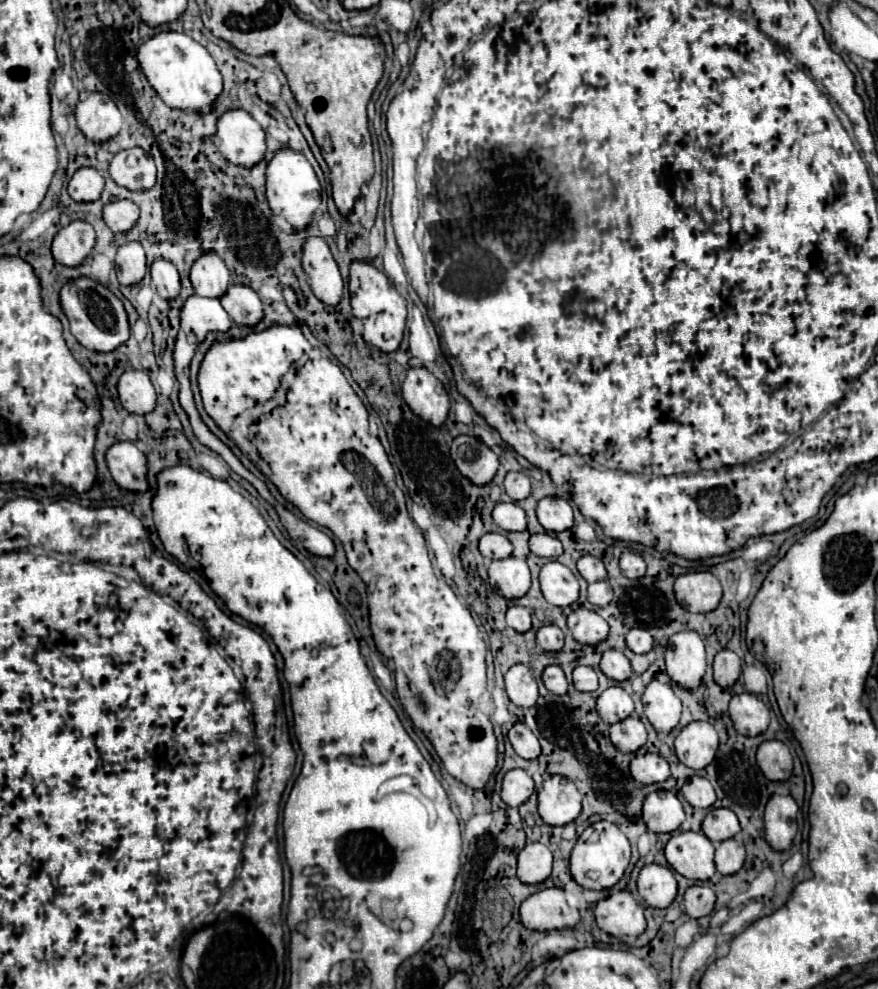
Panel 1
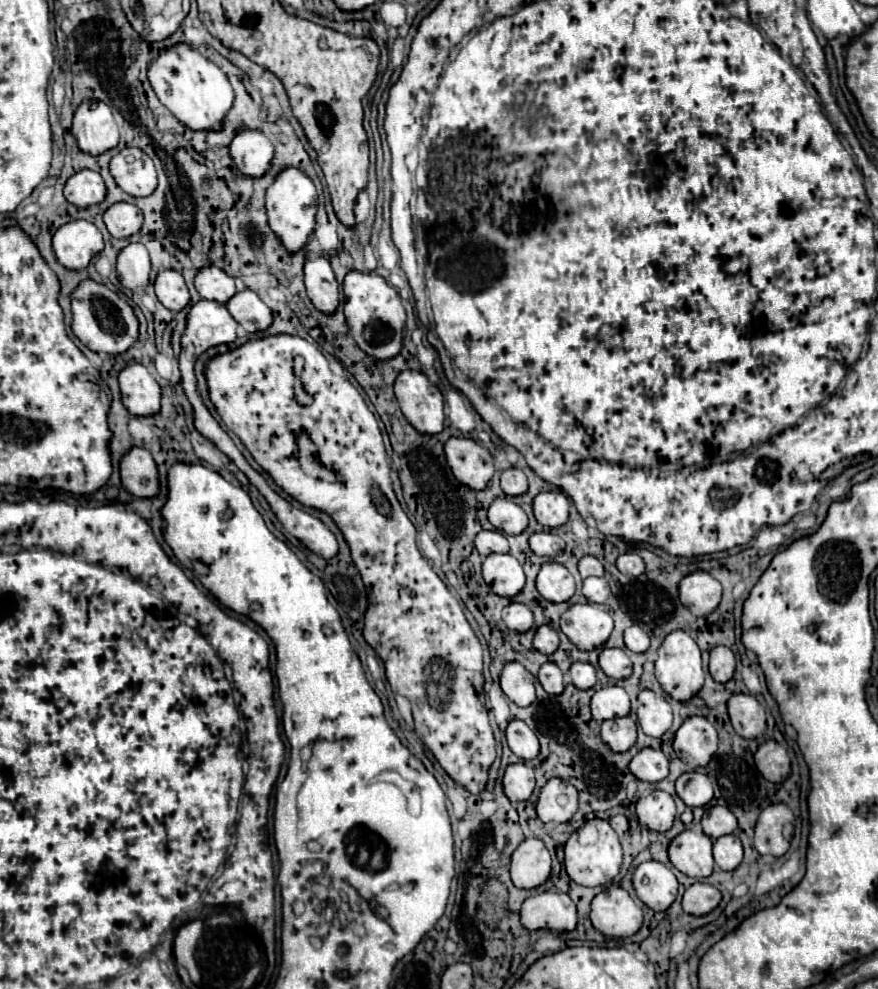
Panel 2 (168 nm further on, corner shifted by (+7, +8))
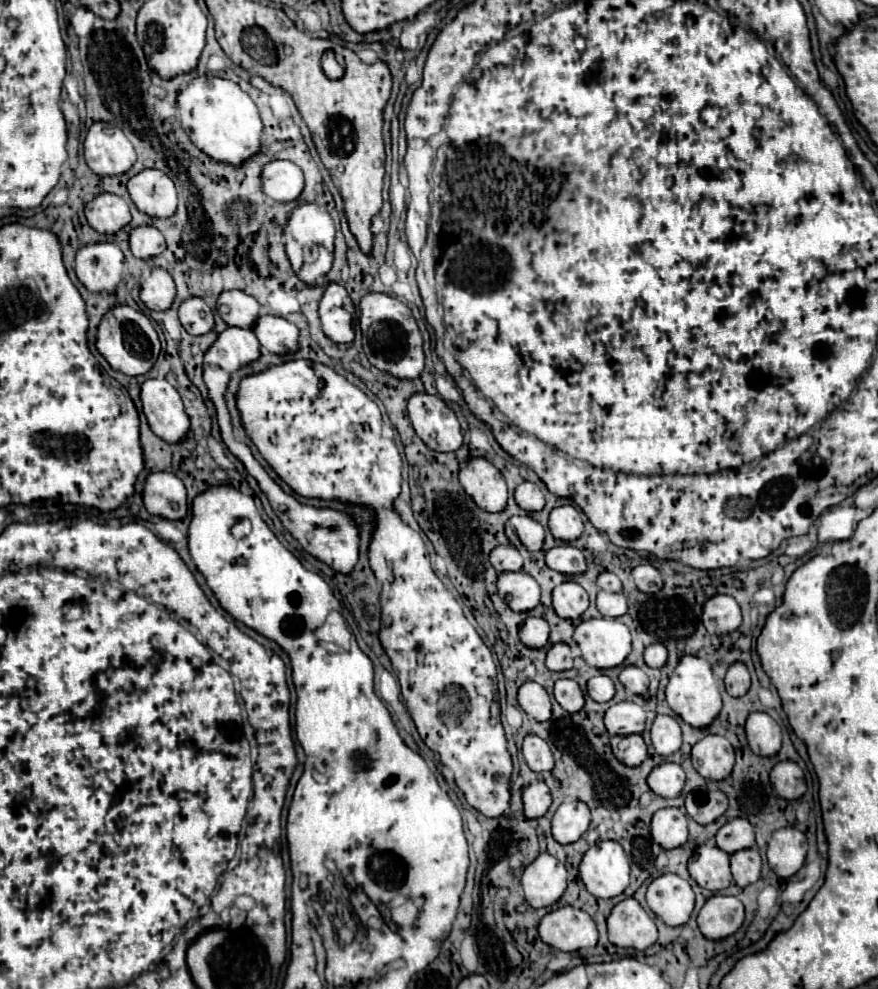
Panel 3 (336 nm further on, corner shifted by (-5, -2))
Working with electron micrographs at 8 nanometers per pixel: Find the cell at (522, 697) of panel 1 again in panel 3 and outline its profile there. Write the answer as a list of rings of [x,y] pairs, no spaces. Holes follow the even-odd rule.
[[[523,683],[519,687],[519,705],[535,721],[547,721],[551,717],[551,699],[539,683]]]

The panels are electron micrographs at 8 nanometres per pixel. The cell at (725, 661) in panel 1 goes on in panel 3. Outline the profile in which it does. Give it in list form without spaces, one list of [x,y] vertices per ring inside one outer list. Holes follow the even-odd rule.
[[[733,663],[725,675],[725,687],[731,697],[743,697],[749,691],[751,679],[749,671],[743,663]]]

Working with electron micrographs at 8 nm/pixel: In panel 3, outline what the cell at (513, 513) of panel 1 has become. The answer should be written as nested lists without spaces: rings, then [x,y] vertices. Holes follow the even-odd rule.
[[[517,515],[509,519],[509,523],[505,525],[505,531],[511,543],[521,543],[527,551],[539,551],[543,547],[545,531],[541,523],[537,523],[529,515]]]

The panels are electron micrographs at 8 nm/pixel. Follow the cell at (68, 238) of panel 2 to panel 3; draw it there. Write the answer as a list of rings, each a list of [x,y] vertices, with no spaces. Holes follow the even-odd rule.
[[[115,243],[85,245],[77,251],[77,279],[91,293],[115,293],[123,279],[123,251]]]

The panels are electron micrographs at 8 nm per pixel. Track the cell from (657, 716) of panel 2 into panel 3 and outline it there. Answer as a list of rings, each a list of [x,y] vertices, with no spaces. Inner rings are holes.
[[[657,715],[651,727],[651,741],[659,755],[667,757],[681,747],[681,727],[669,715]]]

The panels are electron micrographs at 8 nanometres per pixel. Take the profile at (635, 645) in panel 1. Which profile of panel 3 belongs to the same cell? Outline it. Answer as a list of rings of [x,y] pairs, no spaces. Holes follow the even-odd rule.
[[[661,643],[649,645],[645,649],[645,663],[649,667],[655,667],[655,669],[663,667],[667,663],[667,649],[665,649],[665,645],[661,645]]]

